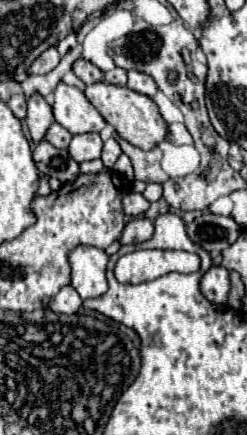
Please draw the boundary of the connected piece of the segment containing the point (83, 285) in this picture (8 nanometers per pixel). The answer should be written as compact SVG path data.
M76 247L68 255L72 273L70 285L82 299L94 299L106 293L106 263L108 255L96 247Z

